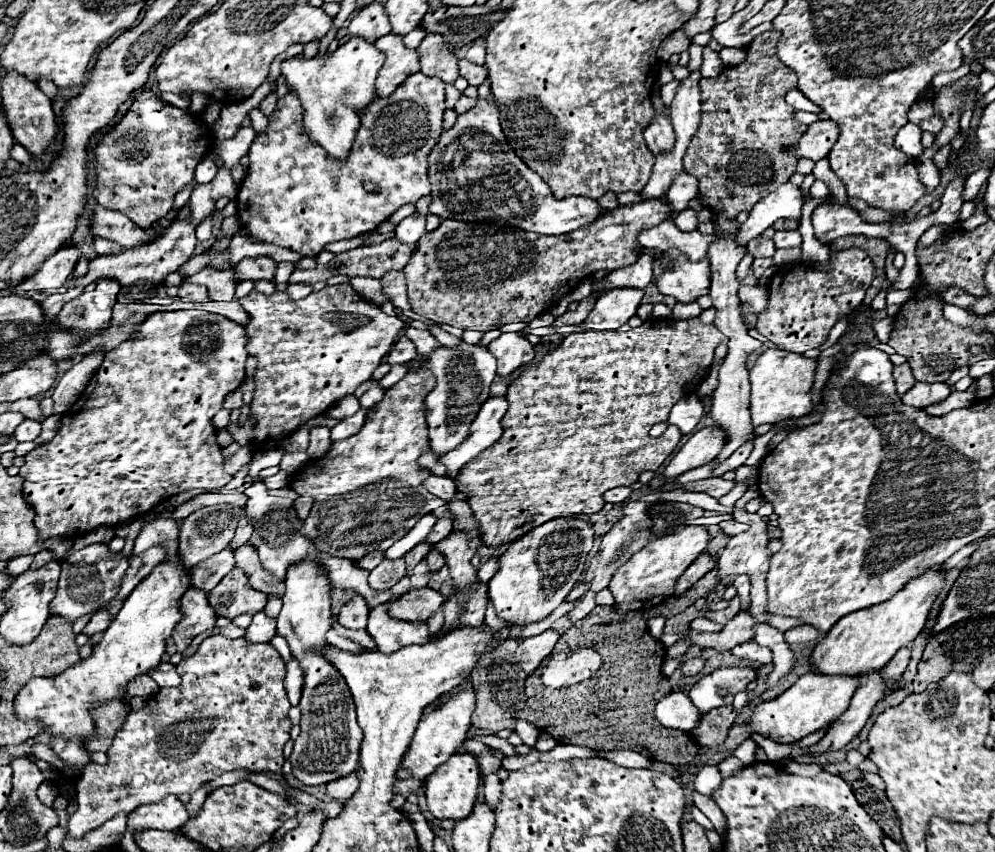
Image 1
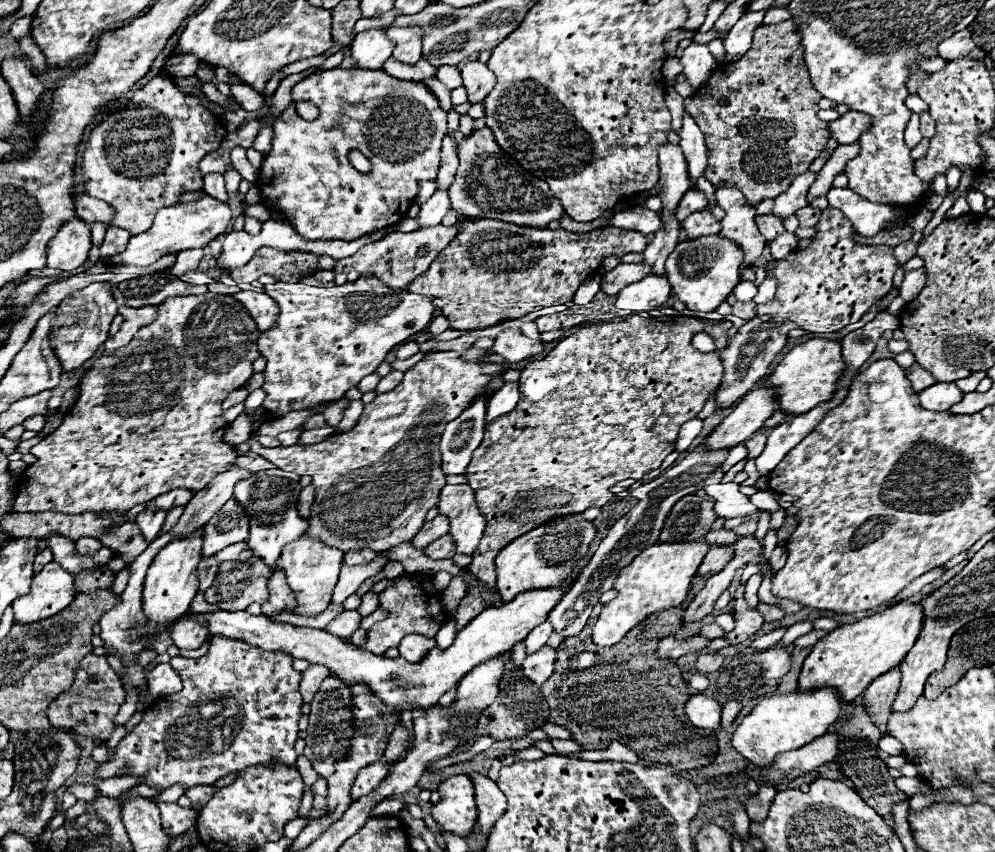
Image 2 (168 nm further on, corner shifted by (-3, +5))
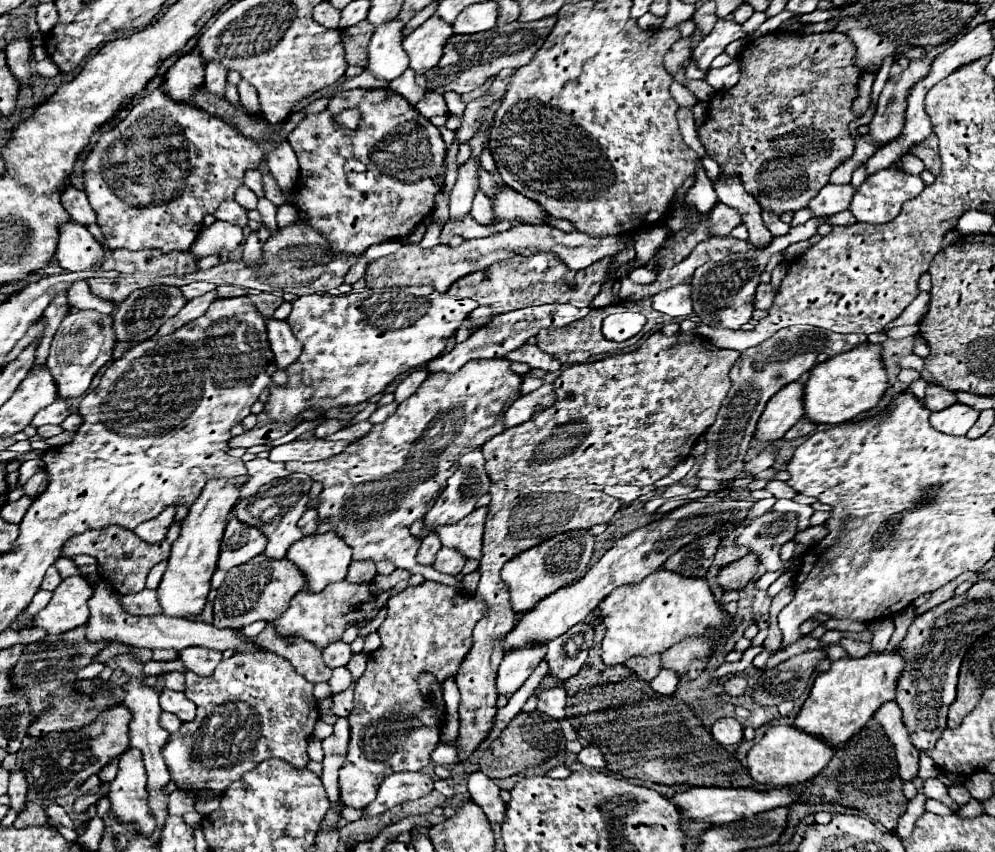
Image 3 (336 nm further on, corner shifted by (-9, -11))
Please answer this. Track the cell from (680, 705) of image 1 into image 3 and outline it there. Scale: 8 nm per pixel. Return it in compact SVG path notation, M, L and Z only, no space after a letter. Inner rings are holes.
M719 718L711 726L711 736L723 746L739 744L743 738L743 726L737 718Z

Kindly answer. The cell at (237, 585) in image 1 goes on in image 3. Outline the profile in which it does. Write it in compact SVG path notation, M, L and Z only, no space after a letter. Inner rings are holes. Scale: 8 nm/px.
M265 554L255 556L255 560L249 560L247 564L241 564L239 568L231 568L225 582L217 590L217 598L213 602L213 624L217 628L235 628L241 630L247 624L255 620L271 622L279 618L291 598L303 588L303 574L299 568L295 568L289 560L271 560Z

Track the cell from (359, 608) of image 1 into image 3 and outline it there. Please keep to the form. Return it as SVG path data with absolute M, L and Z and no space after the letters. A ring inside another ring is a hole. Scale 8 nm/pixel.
M335 640L327 648L323 648L323 662L329 668L345 666L349 660L351 660L351 644L347 644L343 640Z

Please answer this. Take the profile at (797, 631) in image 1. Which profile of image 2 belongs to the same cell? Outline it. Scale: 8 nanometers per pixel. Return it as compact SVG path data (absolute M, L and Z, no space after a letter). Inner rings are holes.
M813 630L813 632L809 632L809 634L805 634L805 636L799 636L797 640L795 640L795 646L815 646L821 638L825 638L827 634L823 632L823 630Z

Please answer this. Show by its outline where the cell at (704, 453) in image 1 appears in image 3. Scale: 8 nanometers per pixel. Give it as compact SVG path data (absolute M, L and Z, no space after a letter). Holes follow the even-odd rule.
M787 384L787 388L781 388L763 410L763 416L757 422L753 440L767 444L775 442L785 436L785 432L803 418L803 404L799 400L803 396L803 384Z

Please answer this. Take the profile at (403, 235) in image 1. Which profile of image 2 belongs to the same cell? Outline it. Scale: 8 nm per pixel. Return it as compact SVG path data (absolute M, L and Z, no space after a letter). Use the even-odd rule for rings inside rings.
M437 188L437 192L425 204L421 204L421 214L419 214L417 222L423 228L437 226L437 224L441 224L443 216L449 210L451 210L451 204L449 204L449 188Z

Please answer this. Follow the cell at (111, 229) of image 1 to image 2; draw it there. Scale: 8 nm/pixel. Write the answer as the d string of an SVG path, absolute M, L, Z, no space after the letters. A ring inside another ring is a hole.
M85 192L75 194L75 214L87 224L95 224L95 222L111 224L113 220L113 208L103 200L89 198Z

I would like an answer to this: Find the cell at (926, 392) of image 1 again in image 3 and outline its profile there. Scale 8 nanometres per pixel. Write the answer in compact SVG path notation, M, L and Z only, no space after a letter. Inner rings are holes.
M953 404L945 410L939 410L935 414L931 414L931 426L943 434L955 434L955 436L963 436L967 434L967 430L975 424L979 412L973 410L967 404Z

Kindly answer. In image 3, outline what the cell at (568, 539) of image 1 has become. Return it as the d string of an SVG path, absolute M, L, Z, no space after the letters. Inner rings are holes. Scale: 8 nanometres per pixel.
M571 530L571 532L563 532L555 538L549 538L543 544L537 544L535 548L511 558L503 566L501 578L509 588L513 610L517 614L527 612L541 598L579 580L589 570L591 554L593 554L593 536L587 530Z

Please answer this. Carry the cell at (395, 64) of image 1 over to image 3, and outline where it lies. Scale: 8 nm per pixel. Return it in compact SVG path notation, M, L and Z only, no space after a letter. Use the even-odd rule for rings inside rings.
M431 16L407 38L403 38L403 48L411 58L409 68L415 74L425 74L429 68L433 68L441 58L447 36L451 34L453 34L453 28L449 24L445 24L437 16Z

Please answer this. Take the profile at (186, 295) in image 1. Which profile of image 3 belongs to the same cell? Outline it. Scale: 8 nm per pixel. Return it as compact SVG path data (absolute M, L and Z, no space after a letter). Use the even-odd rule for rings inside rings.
M189 284L189 286L183 286L181 292L183 292L183 296L185 296L187 300L191 300L191 298L205 294L207 288L215 288L215 286L213 286L213 284L209 284L209 286L207 286L207 284Z

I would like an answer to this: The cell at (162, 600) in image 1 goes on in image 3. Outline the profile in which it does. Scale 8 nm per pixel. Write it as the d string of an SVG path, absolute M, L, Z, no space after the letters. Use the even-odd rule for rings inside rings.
M239 476L235 480L209 480L189 508L189 516L181 524L181 534L171 546L169 566L163 574L163 580L157 588L157 600L163 608L165 616L191 616L199 614L207 602L207 594L211 590L211 576L217 568L219 544L223 538L223 530L227 526L227 518L231 508L239 498L239 488L247 480L247 476Z

